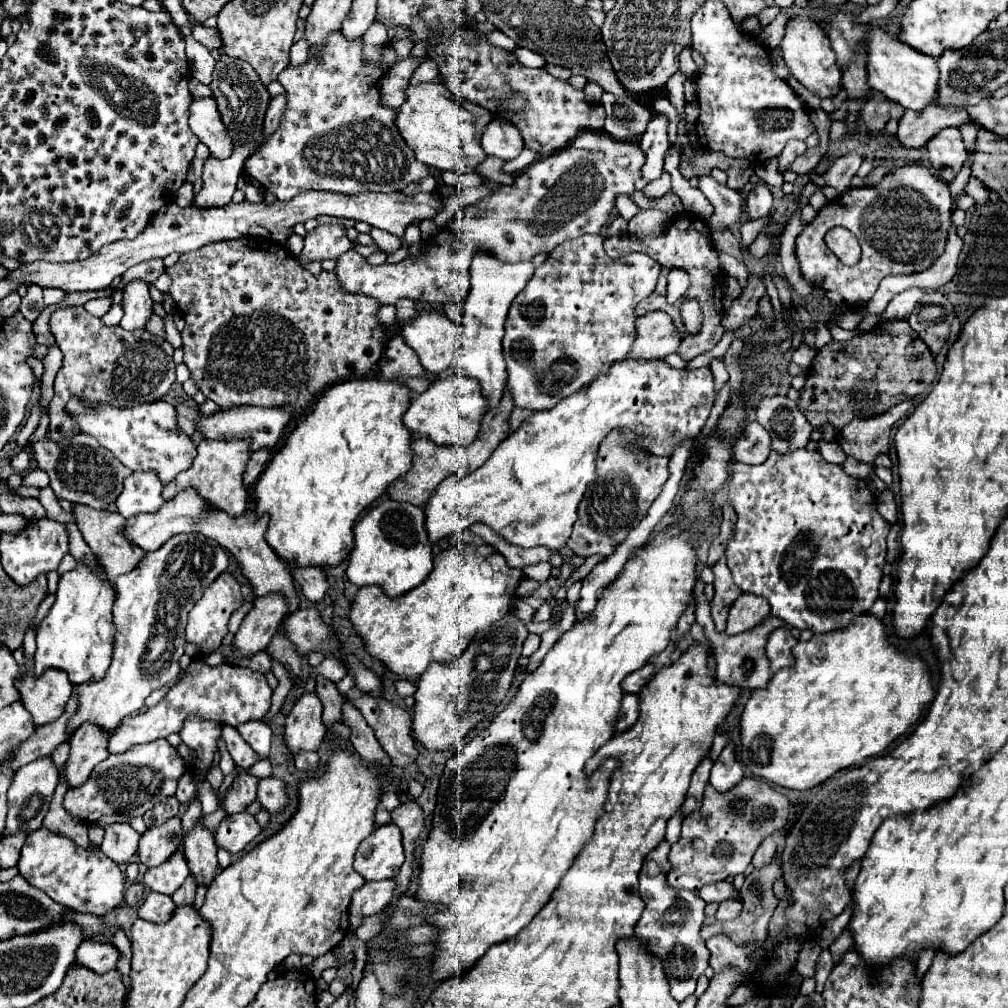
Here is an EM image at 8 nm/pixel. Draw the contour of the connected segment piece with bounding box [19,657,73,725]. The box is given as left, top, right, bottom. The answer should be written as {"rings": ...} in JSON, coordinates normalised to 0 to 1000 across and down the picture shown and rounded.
{"rings":[[[25,652],[27,666],[19,676],[19,688],[25,701],[31,705],[35,719],[45,719],[61,711],[64,697],[70,689],[70,676],[63,666],[43,666],[39,674],[31,670],[31,652]]]}

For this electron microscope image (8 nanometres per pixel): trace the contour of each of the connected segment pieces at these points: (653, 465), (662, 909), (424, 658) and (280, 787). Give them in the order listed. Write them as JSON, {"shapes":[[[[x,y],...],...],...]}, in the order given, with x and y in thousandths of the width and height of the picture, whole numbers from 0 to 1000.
{"shapes":[[[[608,428],[594,443],[592,475],[582,483],[578,497],[574,499],[574,513],[563,537],[563,543],[572,553],[606,551],[610,543],[620,537],[622,529],[642,511],[646,499],[652,495],[658,479],[664,473],[662,453],[648,453],[640,447],[624,449],[620,445],[624,436],[630,436],[630,432],[624,428]]],[[[658,832],[654,840],[650,840],[642,848],[638,862],[634,866],[634,888],[640,894],[640,902],[634,916],[630,918],[630,928],[642,934],[644,943],[658,951],[658,959],[662,963],[662,971],[666,977],[666,987],[670,989],[670,993],[676,995],[680,989],[684,989],[689,983],[693,967],[697,967],[697,963],[701,961],[703,941],[693,930],[693,922],[699,912],[697,908],[699,894],[686,884],[674,886],[660,876],[660,868],[664,864],[664,854],[662,854],[664,840],[666,840],[664,834]]],[[[455,539],[443,547],[438,547],[430,553],[430,566],[426,572],[412,584],[396,590],[386,592],[376,580],[358,582],[350,594],[348,616],[354,628],[360,632],[364,646],[380,656],[390,668],[398,672],[416,672],[428,656],[447,656],[451,654],[463,638],[471,632],[473,626],[483,624],[487,618],[499,614],[505,608],[509,590],[519,574],[517,564],[505,564],[501,553],[489,545],[487,541],[467,541]]],[[[265,771],[265,773],[257,773],[257,781],[255,781],[255,795],[267,805],[267,807],[275,807],[281,803],[285,789],[283,789],[283,777],[279,777],[273,771]]]]}

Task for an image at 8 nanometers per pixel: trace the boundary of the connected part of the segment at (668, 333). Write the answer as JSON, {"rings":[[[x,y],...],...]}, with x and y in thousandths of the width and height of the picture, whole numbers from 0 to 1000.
{"rings":[[[648,309],[632,316],[632,336],[622,354],[658,356],[674,348],[676,332],[660,309]]]}

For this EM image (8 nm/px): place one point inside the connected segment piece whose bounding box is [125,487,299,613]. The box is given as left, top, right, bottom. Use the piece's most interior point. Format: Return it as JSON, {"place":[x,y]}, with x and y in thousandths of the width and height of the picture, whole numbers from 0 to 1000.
{"place":[242,532]}

